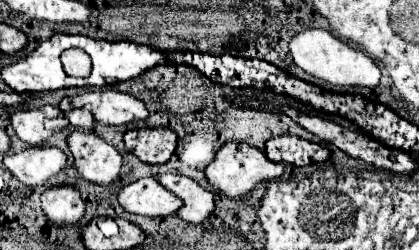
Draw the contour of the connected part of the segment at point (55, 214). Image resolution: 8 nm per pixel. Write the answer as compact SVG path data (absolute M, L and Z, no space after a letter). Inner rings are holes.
M54 186L42 192L42 208L52 224L76 224L84 214L80 192L70 186Z

